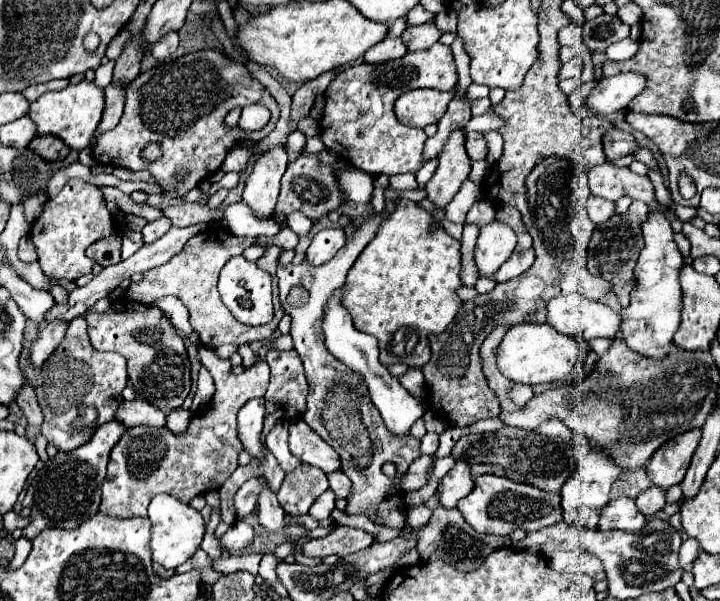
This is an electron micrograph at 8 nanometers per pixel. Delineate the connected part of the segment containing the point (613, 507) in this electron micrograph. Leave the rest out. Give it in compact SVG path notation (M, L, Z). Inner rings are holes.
M627 496L613 498L599 510L599 528L603 530L623 528L629 532L639 532L645 522L647 518L639 512L635 500Z

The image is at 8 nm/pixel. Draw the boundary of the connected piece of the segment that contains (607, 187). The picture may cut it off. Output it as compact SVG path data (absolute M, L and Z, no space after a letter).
M611 162L591 168L589 188L591 188L591 194L603 196L613 202L617 202L621 196L631 196L633 200L643 200L651 210L659 208L655 188L649 176L639 176L629 168L615 166Z

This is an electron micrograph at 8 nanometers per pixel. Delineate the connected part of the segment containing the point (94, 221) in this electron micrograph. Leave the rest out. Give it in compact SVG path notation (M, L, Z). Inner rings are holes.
M69 180L57 198L47 200L43 214L31 226L31 240L39 254L41 270L53 280L71 280L85 276L95 266L95 260L85 256L85 250L111 234L115 234L113 214L107 210L99 186L83 180Z

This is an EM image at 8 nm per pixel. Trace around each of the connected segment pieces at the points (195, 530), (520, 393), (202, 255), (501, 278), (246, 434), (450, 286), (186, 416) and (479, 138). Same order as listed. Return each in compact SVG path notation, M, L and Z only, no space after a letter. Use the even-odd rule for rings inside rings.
M159 494L151 500L149 520L153 524L153 530L151 530L153 560L159 562L163 568L177 568L179 564L189 560L195 554L195 550L199 548L205 528L207 528L199 510L195 510L191 504L179 502L177 498L167 496L167 494Z
M517 384L515 392L511 392L511 396L515 396L515 400L519 400L519 404L525 404L533 398L533 388L525 386L525 384Z
M215 224L215 226L209 226L209 228L211 230L205 230L205 232L199 232L197 236L193 236L185 244L183 252L179 252L179 256L173 256L167 264L163 264L159 268L147 270L143 274L141 282L131 282L131 286L125 292L125 298L133 300L137 304L143 304L143 306L157 306L155 302L163 296L179 298L185 304L185 308L189 310L191 328L199 334L201 344L207 346L207 348L217 348L221 344L239 346L239 344L255 342L255 340L267 340L277 330L277 324L283 318L283 310L279 306L278 278L276 276L277 260L281 258L283 248L275 246L275 244L265 244L265 254L257 260L257 266L263 268L265 272L269 272L272 277L273 320L263 324L263 326L247 326L247 324L237 322L231 316L231 312L227 310L227 306L221 302L221 296L217 292L217 278L219 278L219 272L229 258L243 254L243 250L247 250L249 246L255 246L255 238L251 238L251 236L241 238L241 236L229 234L229 230L221 224Z
M533 248L525 250L525 252L513 252L513 256L499 268L499 272L495 272L495 280L497 282L507 282L511 278L517 278L521 276L525 270L531 268L535 260L535 254L533 254Z
M253 398L249 400L241 412L239 412L239 438L245 446L245 450L251 452L253 458L261 456L261 430L263 430L263 418L265 418L265 398Z
M397 200L395 212L387 216L375 238L365 246L359 254L351 272L347 274L347 294L345 308L349 310L353 324L357 330L371 334L379 342L379 360L387 364L407 364L407 366L423 366L431 358L429 336L443 334L451 324L455 314L461 310L463 300L457 296L457 288L461 286L459 270L461 270L461 242L451 238L443 228L431 230L431 214L421 210L411 200Z
M177 408L177 410L173 410L173 412L167 416L167 428L169 428L173 434L185 434L187 428L189 428L191 416L193 416L193 414L191 414L189 410Z
M469 132L465 136L465 148L471 160L483 160L487 156L487 142L481 132Z

